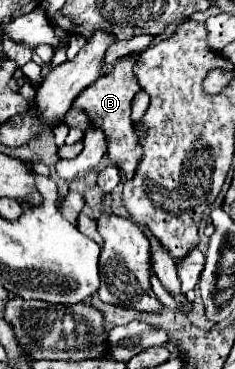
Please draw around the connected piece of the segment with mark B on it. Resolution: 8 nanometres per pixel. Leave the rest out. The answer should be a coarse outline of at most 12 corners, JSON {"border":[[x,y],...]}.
{"border":[[133,62],[109,74],[73,102],[107,134],[109,160],[127,180],[137,170],[131,102],[141,86]]}

